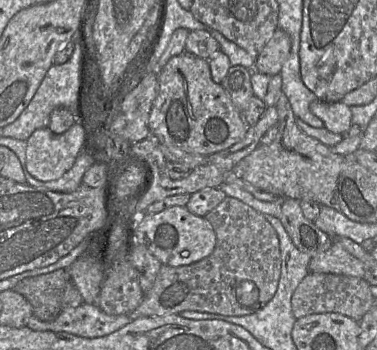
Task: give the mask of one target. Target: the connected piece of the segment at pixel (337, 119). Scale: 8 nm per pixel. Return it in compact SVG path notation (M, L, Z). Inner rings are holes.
M316 100L311 103L310 111L323 121L326 129L335 134L344 134L352 126L352 111L342 101L328 103Z

